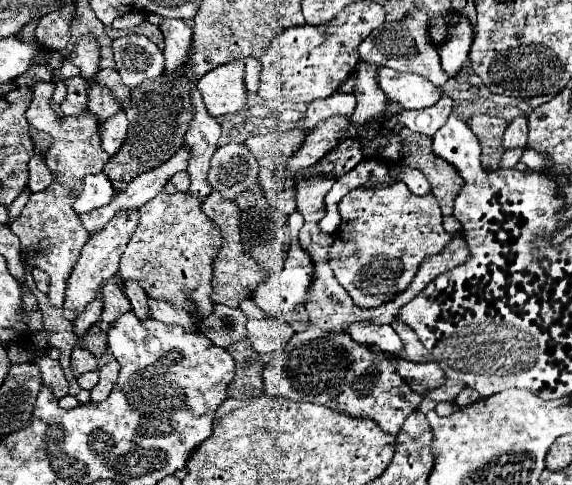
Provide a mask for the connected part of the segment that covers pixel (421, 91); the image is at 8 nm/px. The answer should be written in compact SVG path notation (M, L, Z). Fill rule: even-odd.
M389 67L379 71L379 85L387 99L401 103L405 109L431 107L445 95L441 87L435 87L425 77L415 73L399 73Z

